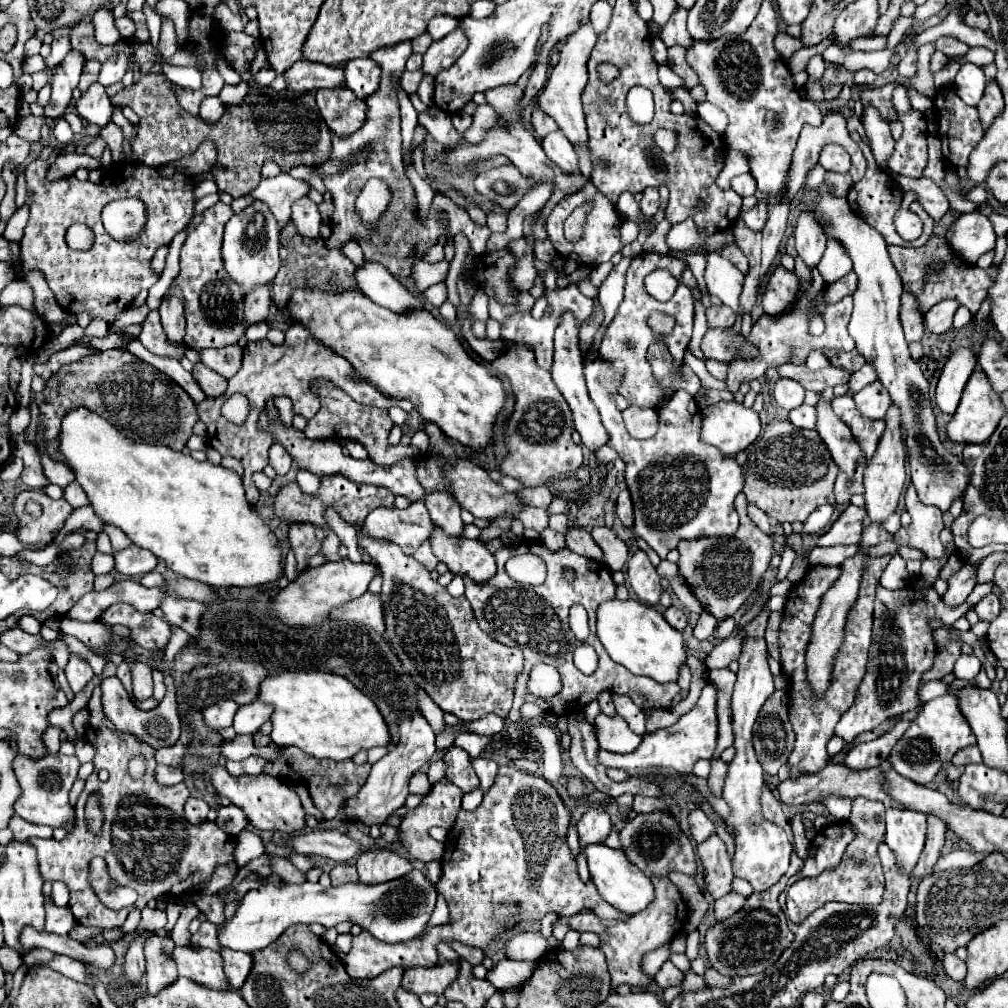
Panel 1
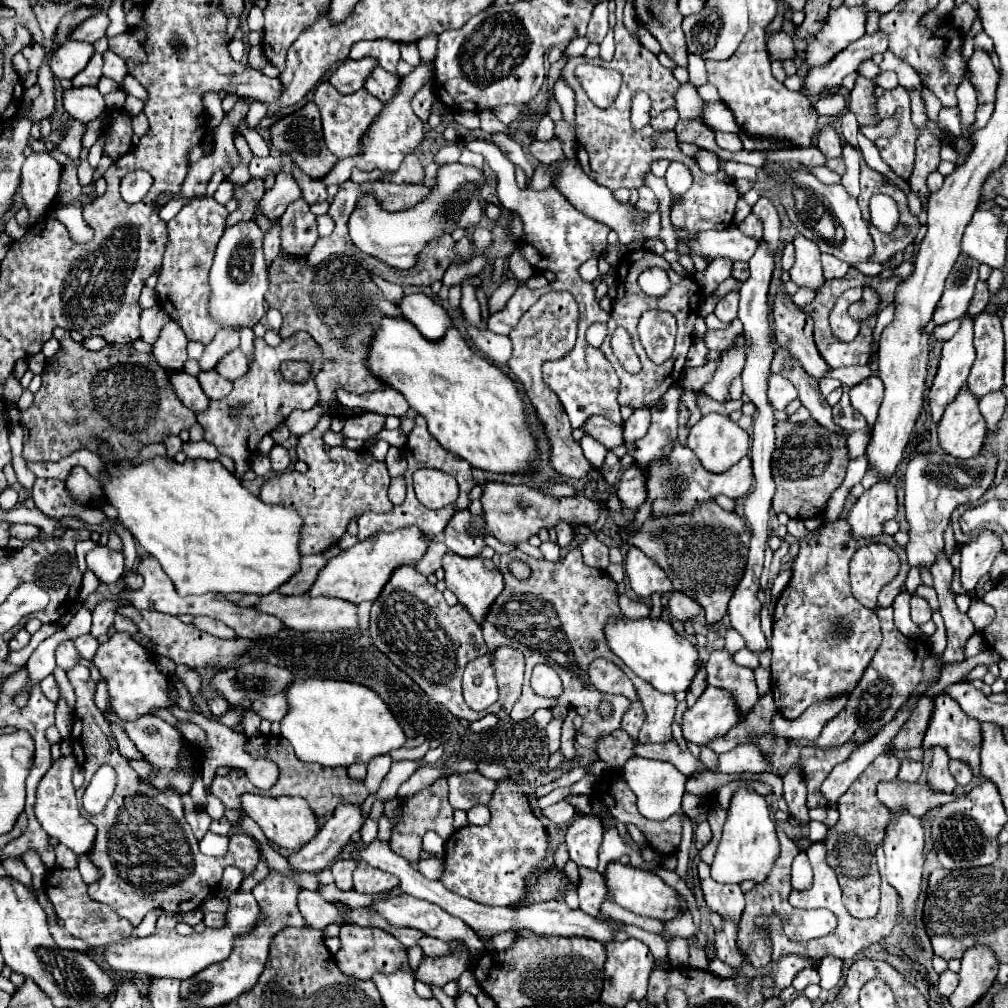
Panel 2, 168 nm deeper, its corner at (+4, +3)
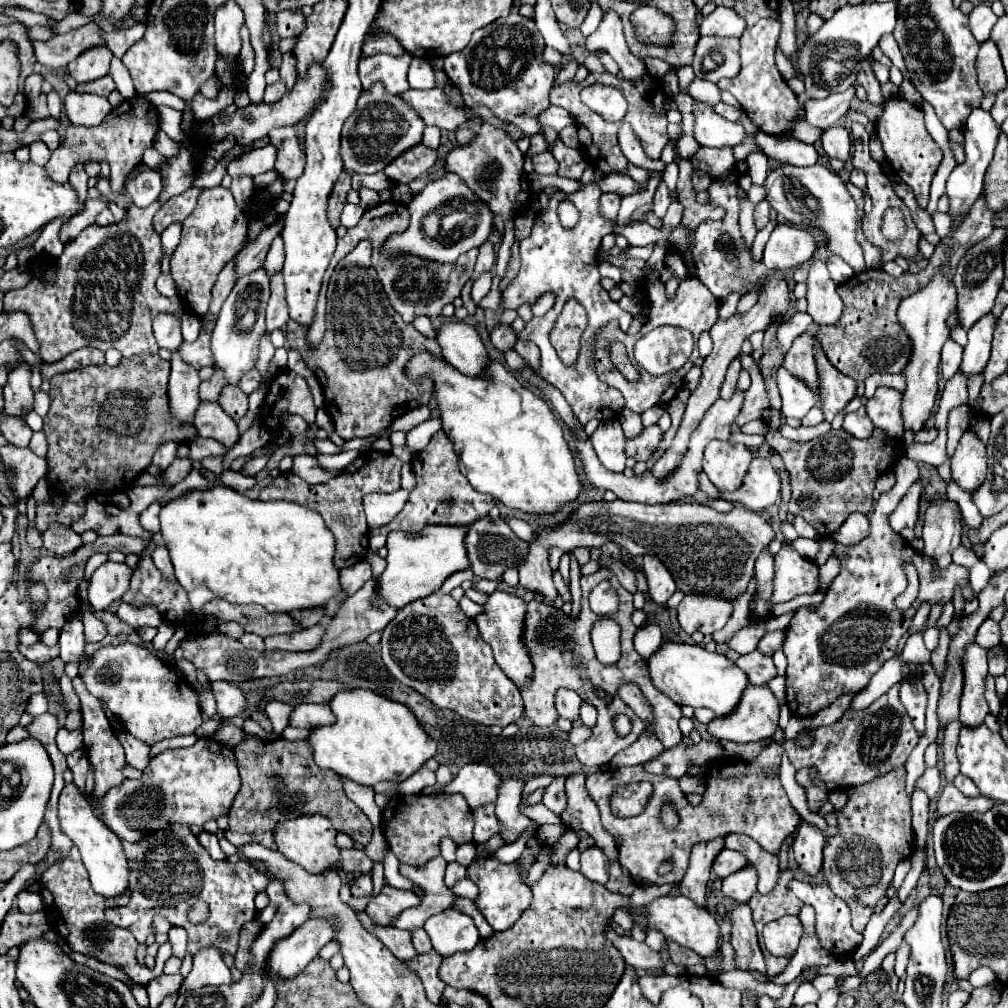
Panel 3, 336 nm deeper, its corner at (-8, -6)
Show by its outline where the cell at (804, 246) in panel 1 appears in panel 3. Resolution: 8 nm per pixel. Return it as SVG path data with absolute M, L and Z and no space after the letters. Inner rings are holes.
M814 259L808 275L808 313L818 325L832 325L842 315L842 299L836 293L836 283L830 279L826 261Z

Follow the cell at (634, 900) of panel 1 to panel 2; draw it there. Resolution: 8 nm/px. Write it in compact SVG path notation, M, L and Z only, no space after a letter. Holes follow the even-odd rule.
M610 862L606 868L606 886L608 892L612 894L614 902L622 908L628 908L630 912L638 914L638 916L646 916L646 918L656 918L660 922L670 922L676 918L676 914L680 912L682 904L678 900L678 892L674 888L670 888L668 884L662 882L662 878L654 872L644 872L640 868L634 866L624 866L618 862Z

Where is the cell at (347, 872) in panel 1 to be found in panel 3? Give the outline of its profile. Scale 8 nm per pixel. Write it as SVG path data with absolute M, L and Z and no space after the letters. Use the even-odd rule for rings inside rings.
M362 873L362 875L354 877L350 883L350 889L352 889L352 897L368 897L372 893L370 873Z

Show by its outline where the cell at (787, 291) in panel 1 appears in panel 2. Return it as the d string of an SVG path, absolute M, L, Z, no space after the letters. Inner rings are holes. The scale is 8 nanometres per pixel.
M782 294L774 302L774 336L776 344L788 348L802 364L802 368L816 380L822 380L830 366L822 360L814 338L812 318L792 304L790 296Z

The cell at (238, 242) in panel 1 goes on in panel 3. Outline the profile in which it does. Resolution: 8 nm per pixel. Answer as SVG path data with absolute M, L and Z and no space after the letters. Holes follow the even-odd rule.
M264 265L250 273L250 277L240 277L240 281L234 283L232 293L226 297L218 323L212 333L212 353L214 353L214 365L224 369L224 375L230 385L236 385L238 379L254 367L254 361L258 357L258 343L262 335L266 335L266 303L270 297L270 281Z

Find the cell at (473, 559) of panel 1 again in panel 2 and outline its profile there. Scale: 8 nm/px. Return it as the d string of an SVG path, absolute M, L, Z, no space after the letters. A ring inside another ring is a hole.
M446 554L444 556L444 572L446 572L446 584L448 590L452 590L458 596L458 602L470 612L474 622L482 624L486 620L488 608L494 604L494 600L502 594L504 590L504 578L500 570L494 566L492 560L486 558L474 558L474 560L462 560L462 556L456 554Z

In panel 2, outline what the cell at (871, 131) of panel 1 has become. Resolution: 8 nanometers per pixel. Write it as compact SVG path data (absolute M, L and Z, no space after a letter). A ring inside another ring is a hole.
M858 76L852 92L850 92L850 102L848 108L856 114L860 126L874 124L874 114L876 114L876 96L874 96L874 84L866 80L864 76Z

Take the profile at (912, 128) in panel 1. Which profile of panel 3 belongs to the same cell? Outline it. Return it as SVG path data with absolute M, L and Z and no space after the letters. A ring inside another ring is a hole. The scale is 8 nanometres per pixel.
M900 97L890 99L884 103L884 113L876 123L876 133L882 141L884 155L890 161L890 165L894 167L894 171L900 175L900 179L906 185L912 187L912 191L916 193L918 205L926 207L928 197L930 197L930 181L942 161L942 151L934 143L930 133L926 131L924 111L918 109L916 105L912 105L910 101L902 101Z

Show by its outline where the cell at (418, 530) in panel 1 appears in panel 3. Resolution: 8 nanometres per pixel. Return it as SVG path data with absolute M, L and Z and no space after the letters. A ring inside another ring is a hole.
M444 431L434 433L428 447L412 457L412 471L416 475L416 489L410 493L410 499L406 501L404 509L388 523L374 531L370 531L370 549L376 551L378 547L386 545L386 535L394 529L398 531L420 531L426 525L472 525L480 517L486 517L488 511L496 505L492 495L478 493L472 489L468 479L458 469L458 457L452 449L450 439Z

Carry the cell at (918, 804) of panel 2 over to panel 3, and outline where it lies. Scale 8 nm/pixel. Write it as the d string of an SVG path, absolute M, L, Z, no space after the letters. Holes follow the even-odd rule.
M948 783L940 791L940 797L936 803L938 803L938 809L936 809L938 815L950 815L956 811L960 811L960 813L972 813L972 811L984 813L994 805L994 801L986 799L986 797L976 797L976 799L964 797L952 783Z

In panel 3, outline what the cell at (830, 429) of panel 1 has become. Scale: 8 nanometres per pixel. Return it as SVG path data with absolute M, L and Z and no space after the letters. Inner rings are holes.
M804 333L794 339L790 351L784 357L784 369L792 373L794 377L800 377L806 385L812 385L812 389L818 387L818 373L816 373L816 361L814 361L814 337L810 333Z

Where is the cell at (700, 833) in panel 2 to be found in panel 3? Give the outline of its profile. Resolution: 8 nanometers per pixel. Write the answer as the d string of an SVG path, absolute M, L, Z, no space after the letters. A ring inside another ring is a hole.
M724 847L724 849L716 855L716 859L714 859L714 863L712 863L712 873L718 875L718 877L728 877L728 875L736 873L738 869L742 869L742 867L746 865L746 861L748 861L748 859L746 859L742 853Z

